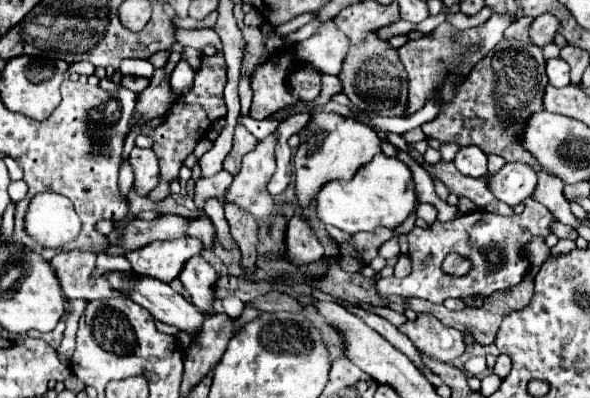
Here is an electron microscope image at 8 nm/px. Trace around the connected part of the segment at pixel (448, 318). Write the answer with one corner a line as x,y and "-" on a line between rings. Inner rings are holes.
522,280
518,286
510,288
510,290
504,290
504,292
498,292
498,294
492,294
490,298
484,300
484,306
480,308
466,308
466,310
460,310
460,312
452,312
444,306
436,306
428,300
418,300
418,298
410,298
410,308
416,310
416,312
426,312
426,314
432,314
436,316
444,326
452,326
460,332
466,332
470,336
474,336
474,340
478,344
492,344
494,338
496,338
496,330
502,322
502,318
508,314
508,312
514,312
514,310
522,310
530,304
534,296
534,282
532,280

